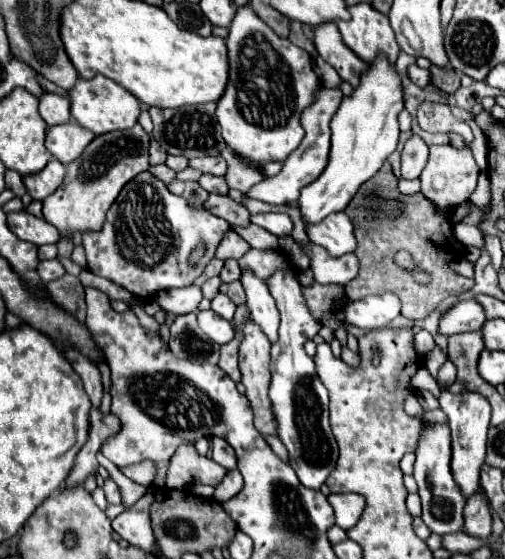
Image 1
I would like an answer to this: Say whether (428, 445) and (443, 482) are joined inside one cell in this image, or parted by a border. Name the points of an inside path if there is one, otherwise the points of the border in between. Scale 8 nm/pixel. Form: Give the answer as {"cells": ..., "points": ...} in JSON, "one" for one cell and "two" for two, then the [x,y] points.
{"cells":"one","points":[[441,468]]}

